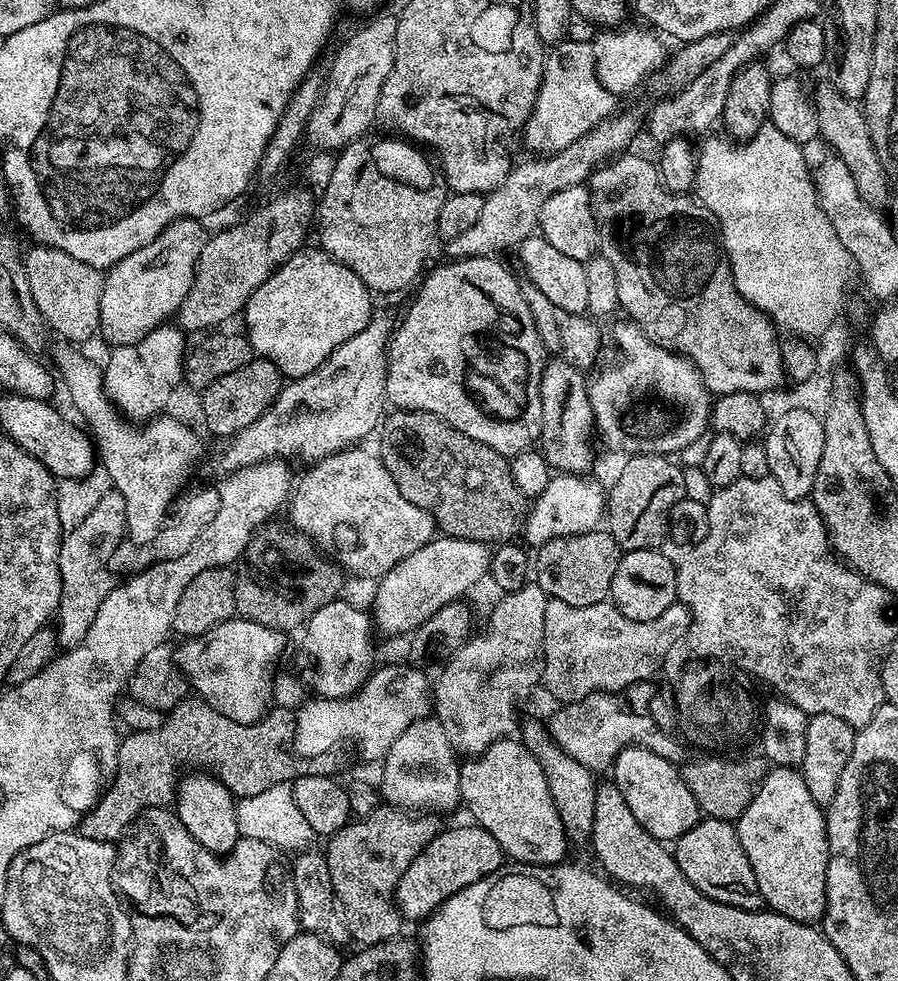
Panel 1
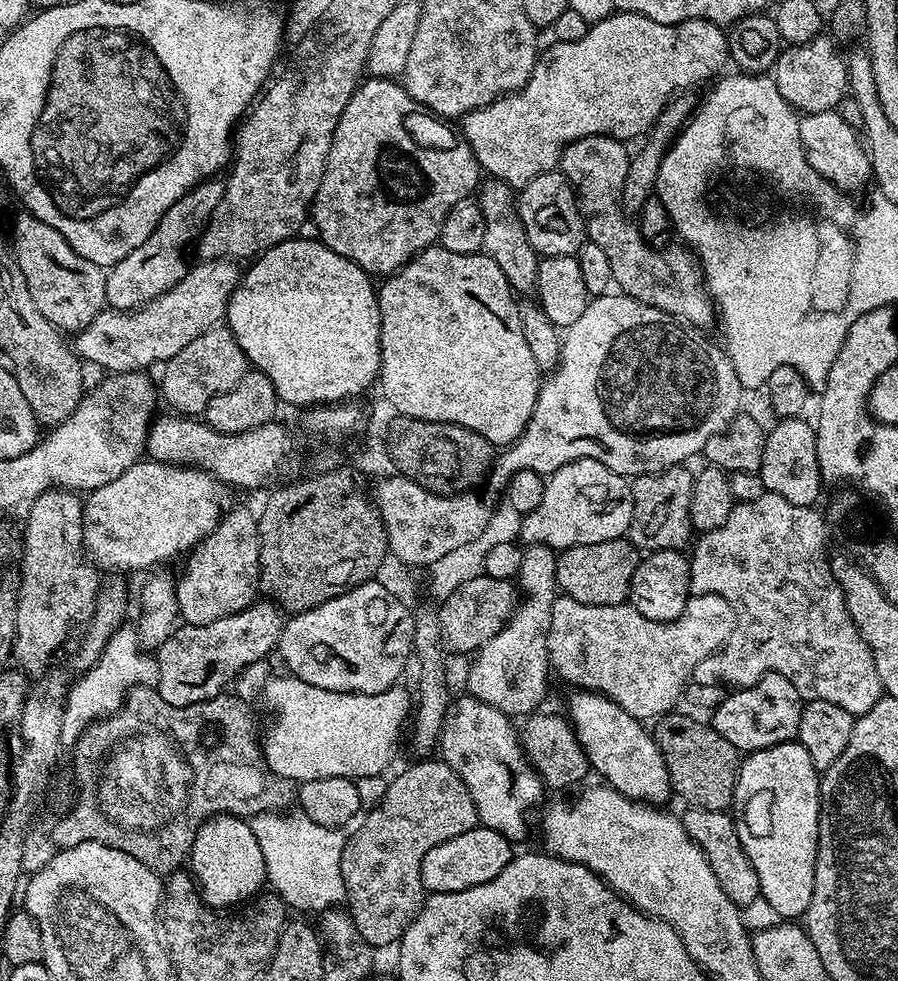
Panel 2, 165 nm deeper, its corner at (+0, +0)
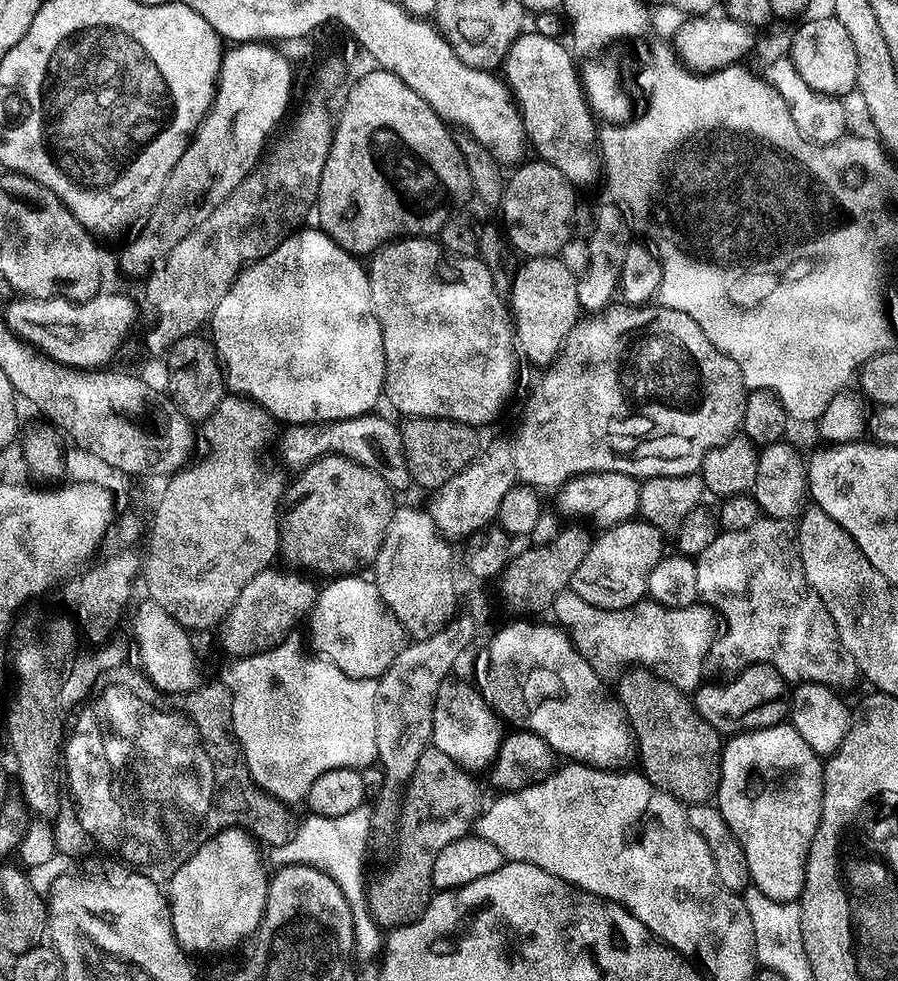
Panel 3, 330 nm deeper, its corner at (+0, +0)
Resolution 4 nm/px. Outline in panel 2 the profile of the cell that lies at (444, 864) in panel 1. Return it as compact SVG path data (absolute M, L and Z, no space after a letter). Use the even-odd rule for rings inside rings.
M477 826L466 830L466 834L458 834L458 838L450 838L446 842L438 842L422 858L422 882L429 893L461 892L470 890L470 886L478 886L482 882L490 882L490 878L498 878L502 870L514 855L513 841L507 840L498 830L490 830Z

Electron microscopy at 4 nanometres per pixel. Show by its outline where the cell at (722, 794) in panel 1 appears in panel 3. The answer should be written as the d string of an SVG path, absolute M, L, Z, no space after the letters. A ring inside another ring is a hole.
M629 666L619 673L614 695L620 701L620 709L628 717L628 726L636 742L639 771L658 790L670 794L681 804L706 804L715 797L720 788L720 771L722 770L722 736L702 714L698 714L693 697L680 691L670 681L643 666Z

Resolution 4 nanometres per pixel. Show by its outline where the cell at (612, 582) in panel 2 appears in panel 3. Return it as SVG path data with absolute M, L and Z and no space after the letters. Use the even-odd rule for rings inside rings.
M643 518L622 521L605 527L603 531L601 536L593 539L582 566L574 570L570 588L578 594L578 598L586 598L590 606L598 606L602 610L623 610L639 604L648 596L650 574L666 555L666 536Z

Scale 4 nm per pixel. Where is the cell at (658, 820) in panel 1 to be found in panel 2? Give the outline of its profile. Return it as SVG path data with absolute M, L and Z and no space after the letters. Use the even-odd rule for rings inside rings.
M583 690L573 692L576 693L568 700L566 716L576 731L591 771L596 771L607 787L618 790L626 798L653 806L667 805L668 796L673 795L672 783L655 735L649 729L647 732L641 721L626 714L626 710L622 710L608 696Z

